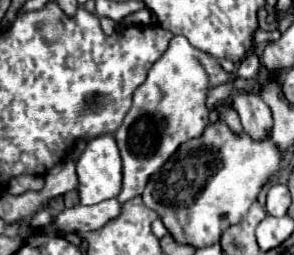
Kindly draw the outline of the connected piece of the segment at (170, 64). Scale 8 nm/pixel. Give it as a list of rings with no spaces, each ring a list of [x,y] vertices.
[[[173,37],[167,51],[149,69],[145,83],[133,95],[133,105],[115,133],[123,159],[123,189],[117,197],[121,203],[141,195],[149,177],[163,167],[177,147],[199,137],[209,123],[205,107],[205,97],[211,89],[209,75],[193,53],[199,51],[191,47],[187,37]]]

